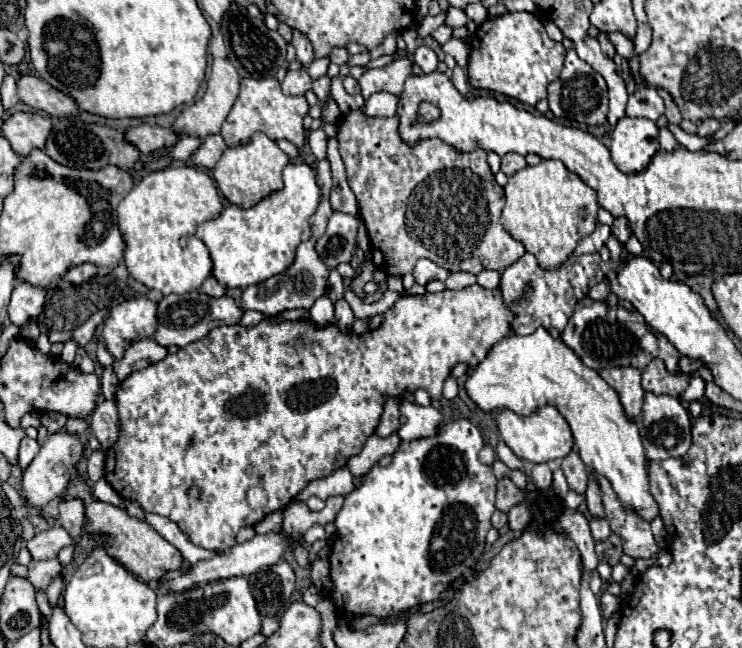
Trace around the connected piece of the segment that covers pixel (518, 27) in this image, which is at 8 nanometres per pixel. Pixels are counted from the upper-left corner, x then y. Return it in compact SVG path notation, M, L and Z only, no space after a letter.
M505 12L501 16L487 18L473 32L469 46L471 86L497 90L529 106L535 106L547 96L547 84L559 78L567 54L563 44L551 40L539 18L529 12Z

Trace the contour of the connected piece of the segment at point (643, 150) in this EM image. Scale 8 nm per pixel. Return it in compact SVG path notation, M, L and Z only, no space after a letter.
M623 116L617 126L611 132L611 160L615 162L615 166L621 172L633 174L633 172L641 172L647 168L651 156L659 150L659 140L657 140L659 128L653 120L649 118L631 118L631 116Z

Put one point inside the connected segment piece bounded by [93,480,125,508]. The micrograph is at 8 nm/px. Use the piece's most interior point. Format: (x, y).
(102, 491)

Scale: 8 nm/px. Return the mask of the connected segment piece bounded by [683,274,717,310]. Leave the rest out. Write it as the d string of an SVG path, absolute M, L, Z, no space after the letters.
M695 274L695 276L687 276L683 280L693 292L697 292L709 310L717 310L717 304L715 304L715 298L713 298L713 292L711 292L711 284L713 284L713 278L709 276L703 276L703 274Z

